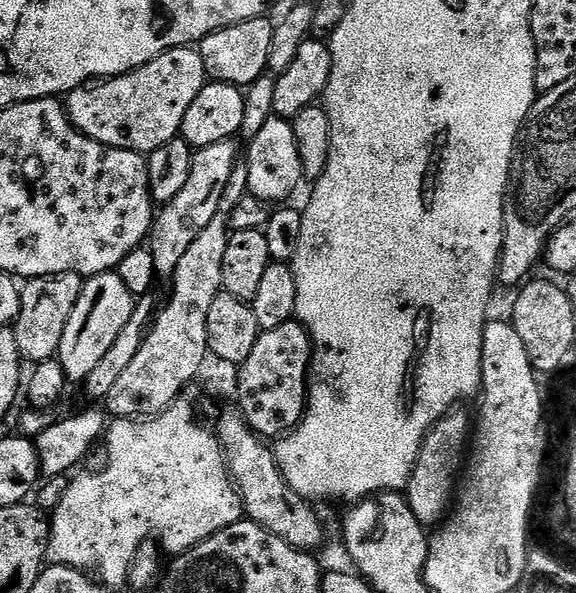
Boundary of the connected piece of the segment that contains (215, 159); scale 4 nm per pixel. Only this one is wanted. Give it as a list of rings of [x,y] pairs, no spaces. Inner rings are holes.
[[[232,139],[218,141],[218,145],[206,145],[193,154],[190,165],[190,178],[186,185],[168,203],[159,208],[152,220],[150,238],[146,246],[154,257],[154,269],[157,276],[164,281],[171,280],[178,269],[178,261],[182,261],[186,249],[198,238],[198,233],[210,225],[214,213],[218,213],[218,201],[222,201],[222,189],[226,189],[226,181],[230,181],[230,173],[234,173],[234,165],[238,158],[235,142]]]

